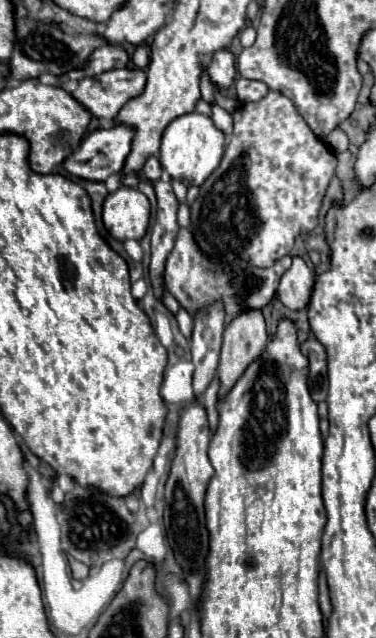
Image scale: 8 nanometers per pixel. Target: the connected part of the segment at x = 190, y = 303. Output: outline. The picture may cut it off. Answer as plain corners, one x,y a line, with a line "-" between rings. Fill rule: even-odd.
181,227
177,233
175,247
165,265
165,285
191,317
193,313
197,313
197,309
201,309
201,305
209,305
209,301
221,301
225,305
225,323
229,323
233,321
233,317
245,313
245,309
265,309
275,299
279,279
289,267
289,255
277,259
269,269
257,269
249,265
249,261
213,265
213,261
205,261
205,257
201,257
201,249
197,249
193,233

